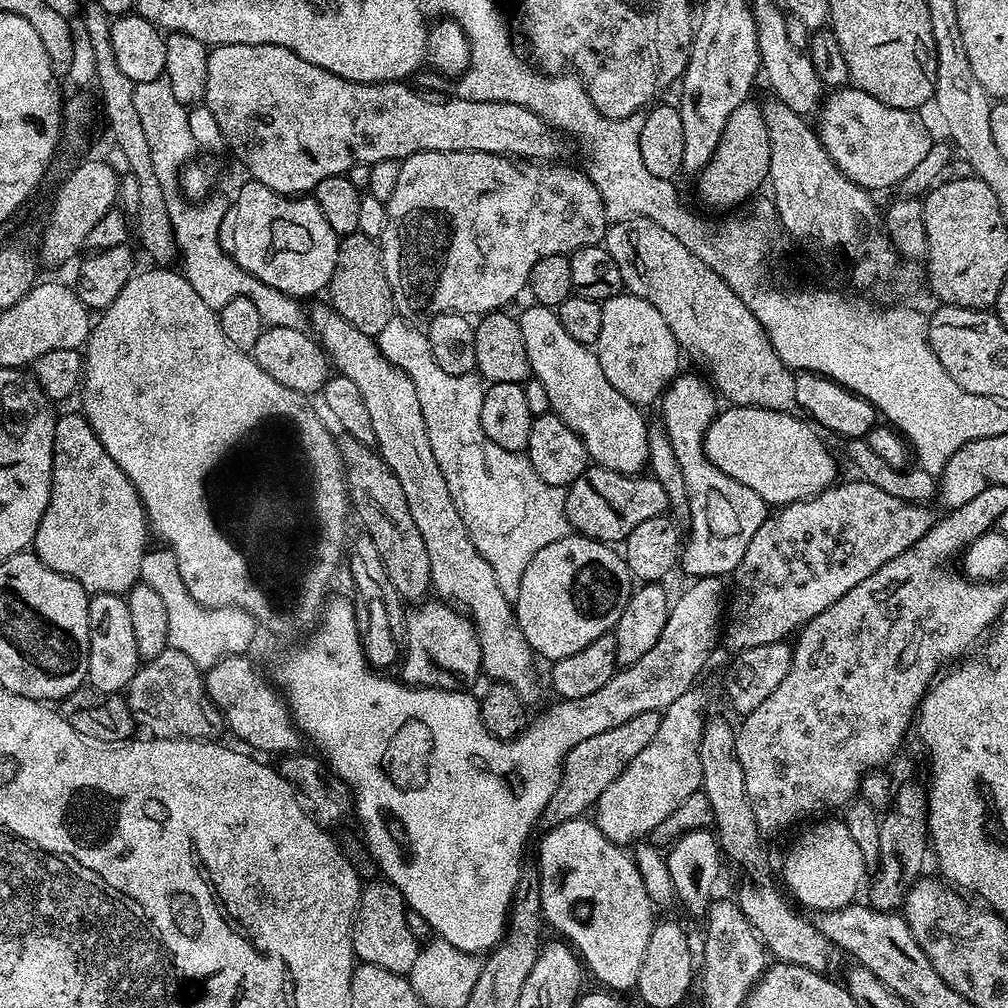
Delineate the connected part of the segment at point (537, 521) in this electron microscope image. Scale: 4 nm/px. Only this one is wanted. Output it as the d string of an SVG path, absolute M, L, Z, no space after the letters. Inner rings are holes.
M404 318L386 322L378 337L380 349L391 364L401 368L414 382L418 390L418 402L424 411L430 446L434 450L434 458L438 458L438 466L442 466L442 478L446 478L446 486L450 486L450 498L454 498L454 506L458 506L458 514L462 514L462 522L466 522L466 530L472 535L478 554L482 554L482 558L490 562L502 594L506 594L506 598L514 602L518 598L518 586L522 586L522 574L526 574L526 566L530 566L530 558L534 558L534 554L538 554L542 546L550 546L550 542L558 542L563 536L569 535L568 509L564 506L565 489L552 488L542 482L527 455L502 450L498 442L490 442L490 438L484 436L482 398L485 381L476 374L446 374L446 370L438 366L430 350L427 335L408 324L411 323Z

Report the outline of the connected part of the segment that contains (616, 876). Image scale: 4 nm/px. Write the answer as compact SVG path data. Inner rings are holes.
M579 818L566 822L562 822L561 825L554 826L547 829L543 833L545 836L540 840L540 849L536 852L536 865L534 865L534 871L537 878L540 880L540 894L541 894L541 906L540 911L547 923L552 924L557 928L559 935L563 937L565 941L578 953L585 969L589 973L592 972L601 980L603 987L608 990L620 990L616 988L629 988L629 990L635 989L638 982L638 970L642 966L642 958L646 955L646 942L650 942L650 934L652 933L652 926L654 923L654 917L652 917L652 911L654 911L654 905L650 894L646 894L646 886L642 882L642 874L636 868L635 859L631 855L628 856L621 845L610 842L610 838L606 838L606 834L599 829L591 819Z

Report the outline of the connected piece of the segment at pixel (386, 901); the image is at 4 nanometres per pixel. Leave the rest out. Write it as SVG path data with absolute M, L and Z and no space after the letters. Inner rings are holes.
M368 882L363 885L360 893L360 904L356 907L356 919L352 922L352 950L356 953L357 961L382 966L382 970L406 974L410 966L414 966L414 958L418 958L421 945L410 934L407 914L409 907L404 902L404 895L387 882Z

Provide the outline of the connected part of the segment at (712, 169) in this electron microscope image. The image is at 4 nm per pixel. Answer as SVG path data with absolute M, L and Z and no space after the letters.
M749 98L730 114L726 122L726 130L722 130L722 138L710 158L710 162L695 177L696 192L700 195L700 200L708 208L732 208L735 204L740 204L743 200L748 200L760 187L765 187L770 170L770 134L766 128L766 118L763 107L759 103L755 104L755 99Z

